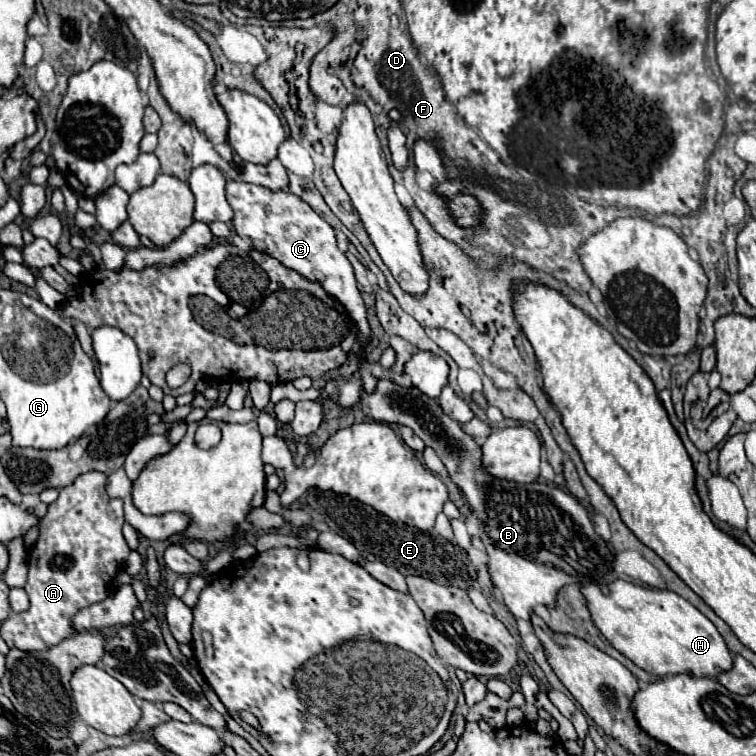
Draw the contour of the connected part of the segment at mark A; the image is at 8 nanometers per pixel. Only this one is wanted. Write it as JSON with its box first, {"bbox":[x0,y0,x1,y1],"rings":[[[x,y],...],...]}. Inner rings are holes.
{"bbox":[1,472,131,652],"rings":[[[103,472],[81,474],[71,486],[65,486],[63,490],[59,490],[59,498],[53,504],[49,504],[47,516],[41,520],[41,526],[39,526],[39,540],[27,552],[29,580],[25,584],[25,592],[31,600],[31,606],[21,614],[11,614],[1,624],[1,636],[9,648],[17,648],[23,652],[39,652],[39,650],[49,650],[51,646],[57,646],[63,638],[77,634],[73,628],[73,616],[81,608],[87,608],[107,598],[107,586],[125,564],[131,548],[127,546],[121,534],[121,526],[125,522],[123,502],[107,496],[105,478],[107,476]]]}

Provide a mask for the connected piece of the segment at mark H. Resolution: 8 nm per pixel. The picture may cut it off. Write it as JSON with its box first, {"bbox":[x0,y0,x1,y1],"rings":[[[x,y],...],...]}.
{"bbox":[581,580,733,678],"rings":[[[613,580],[607,584],[607,592],[599,584],[581,586],[581,594],[587,600],[591,622],[605,636],[605,640],[635,666],[657,674],[695,674],[695,678],[717,676],[717,670],[725,672],[733,664],[721,634],[691,602],[679,594],[663,588],[649,588],[625,580]]]}

